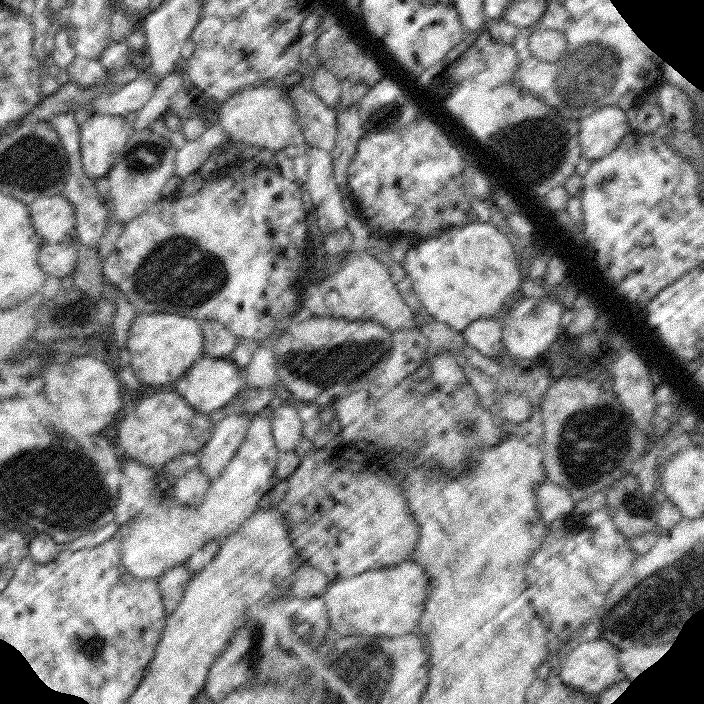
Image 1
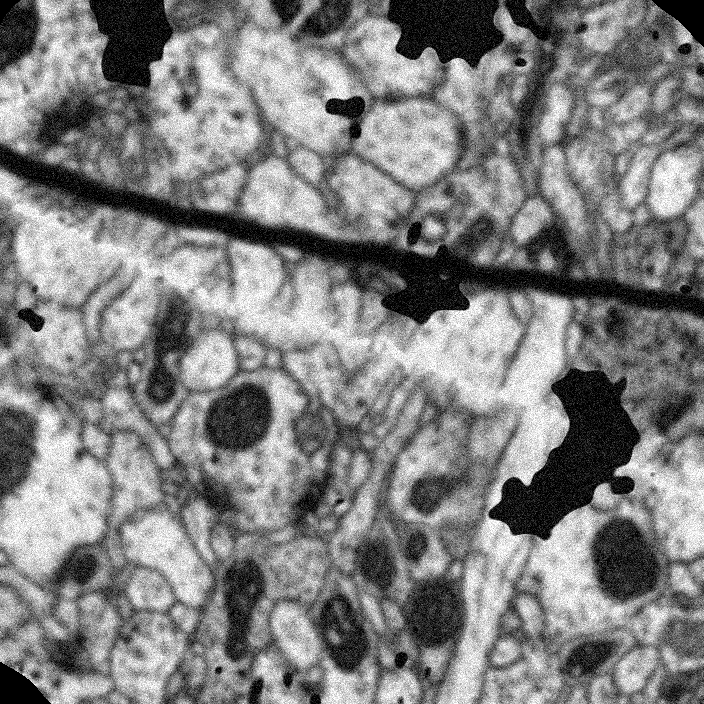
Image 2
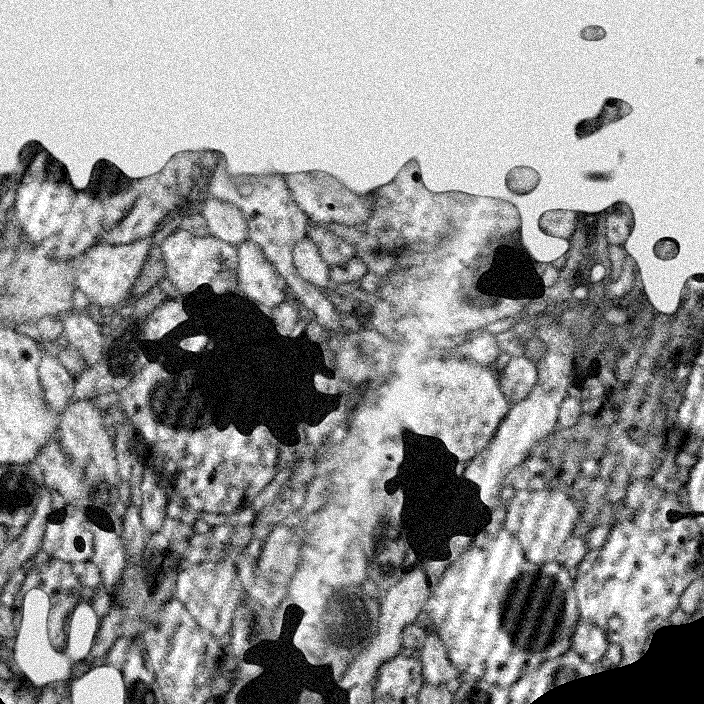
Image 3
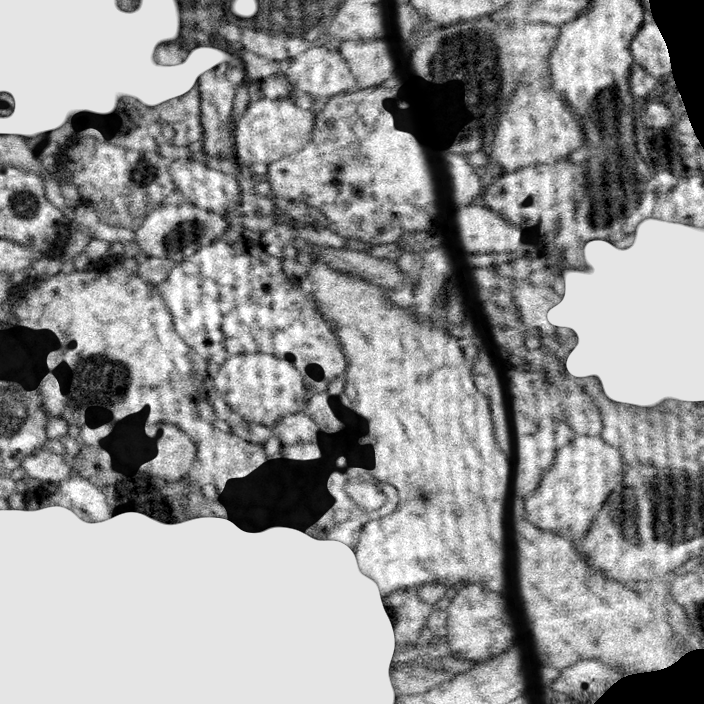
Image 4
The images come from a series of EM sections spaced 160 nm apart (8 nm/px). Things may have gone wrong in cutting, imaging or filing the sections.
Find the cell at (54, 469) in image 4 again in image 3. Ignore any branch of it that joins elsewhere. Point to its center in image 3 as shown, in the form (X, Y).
(589, 642)

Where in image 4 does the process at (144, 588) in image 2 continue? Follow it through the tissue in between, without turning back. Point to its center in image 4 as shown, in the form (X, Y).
(366, 16)

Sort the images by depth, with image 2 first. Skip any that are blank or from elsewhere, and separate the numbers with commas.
2, 3, 1, 4

